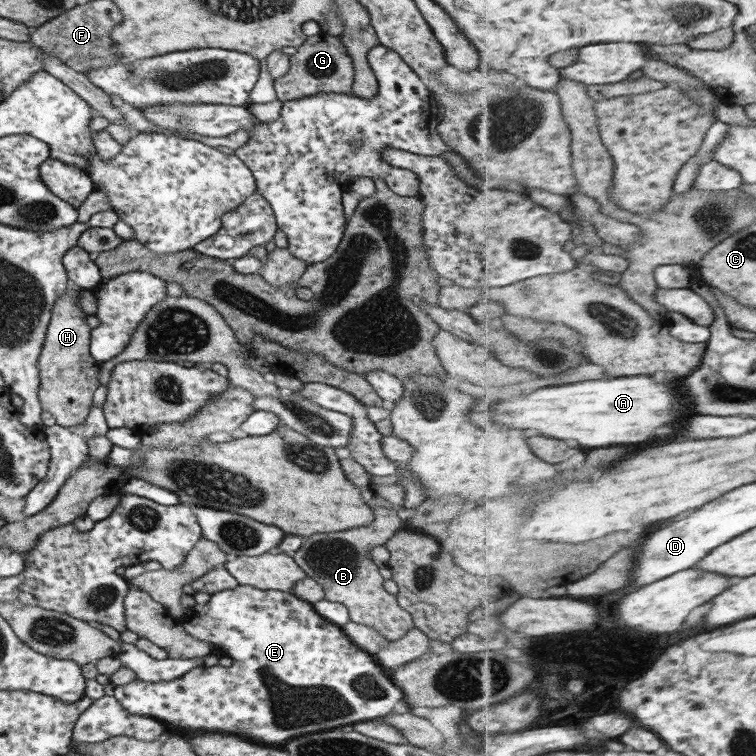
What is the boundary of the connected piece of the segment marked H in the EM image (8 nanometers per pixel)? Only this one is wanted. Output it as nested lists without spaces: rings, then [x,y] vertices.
[[[69,282],[65,293],[55,300],[37,359],[37,376],[40,382],[37,387],[39,406],[41,410],[49,412],[55,419],[55,425],[62,427],[65,432],[71,426],[83,424],[93,402],[91,395],[99,388],[99,363],[91,358],[88,350],[91,329],[85,322],[87,314],[81,312],[77,306],[77,295],[78,288]]]

